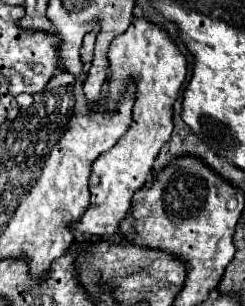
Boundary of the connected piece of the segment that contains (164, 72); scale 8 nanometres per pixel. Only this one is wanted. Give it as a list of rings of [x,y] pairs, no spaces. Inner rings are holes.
[[[134,19],[126,33],[118,35],[114,43],[110,43],[108,61],[110,75],[104,83],[106,111],[114,111],[126,87],[134,85],[134,117],[120,141],[92,163],[90,207],[78,221],[70,223],[74,235],[90,235],[100,239],[114,237],[118,225],[132,211],[134,193],[152,179],[154,161],[162,145],[168,143],[172,137],[172,105],[186,77],[186,57],[180,53],[180,49],[162,27],[156,27],[146,19]]]

